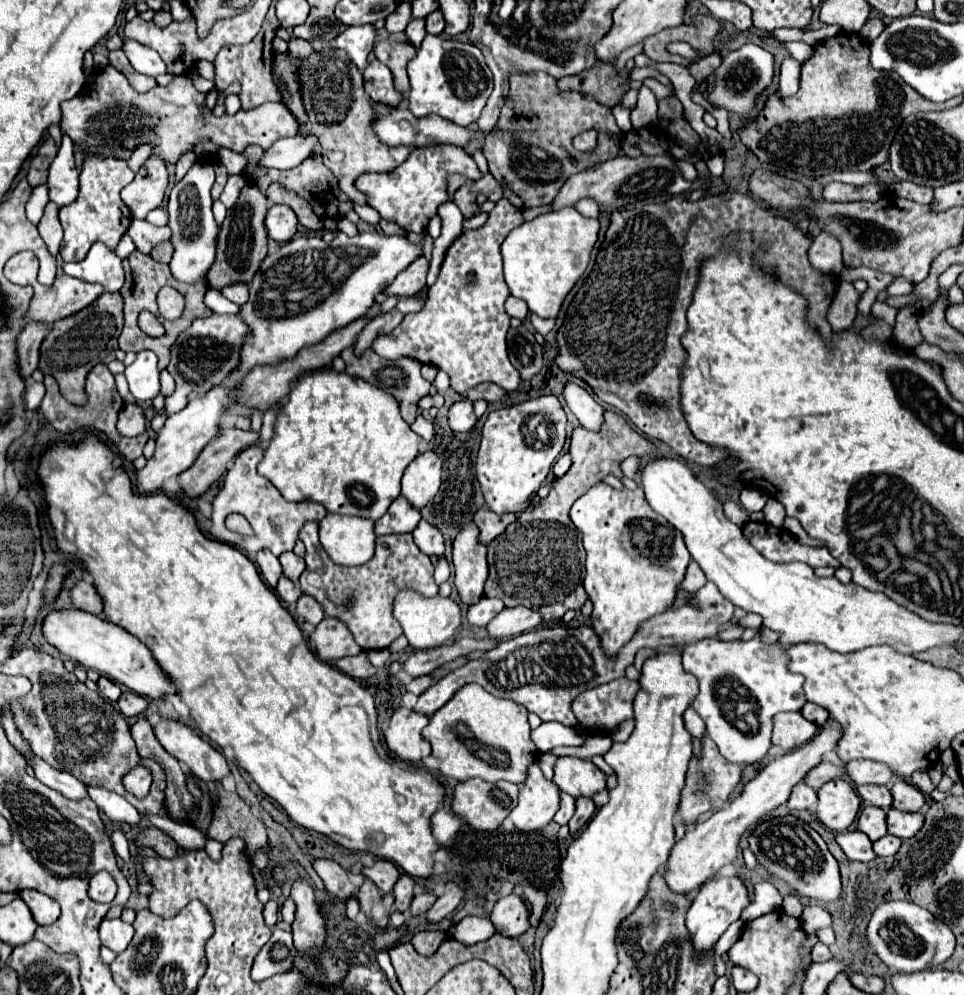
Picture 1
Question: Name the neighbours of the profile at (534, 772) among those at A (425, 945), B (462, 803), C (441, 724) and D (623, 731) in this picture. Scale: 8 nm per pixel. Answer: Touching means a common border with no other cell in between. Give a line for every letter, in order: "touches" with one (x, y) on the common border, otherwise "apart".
A: apart
B: touches (517, 801)
C: touches (527, 770)
D: apart

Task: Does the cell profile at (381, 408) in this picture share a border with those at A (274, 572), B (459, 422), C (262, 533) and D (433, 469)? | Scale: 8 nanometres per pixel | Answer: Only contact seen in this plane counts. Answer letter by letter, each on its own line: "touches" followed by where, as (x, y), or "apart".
A: apart
B: apart
C: touches (280, 491)
D: touches (404, 471)

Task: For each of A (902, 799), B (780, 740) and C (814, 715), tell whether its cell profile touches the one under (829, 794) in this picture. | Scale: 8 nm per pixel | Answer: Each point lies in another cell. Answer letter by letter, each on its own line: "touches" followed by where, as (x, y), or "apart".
A: apart
B: apart
C: apart

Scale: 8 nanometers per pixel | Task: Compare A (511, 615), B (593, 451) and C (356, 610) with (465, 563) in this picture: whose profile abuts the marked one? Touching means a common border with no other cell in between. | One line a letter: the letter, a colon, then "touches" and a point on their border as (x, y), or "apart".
A: apart
B: touches (488, 570)
C: apart

